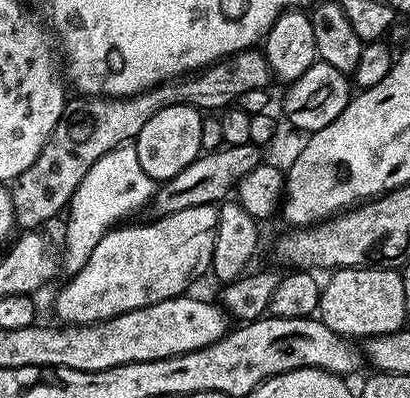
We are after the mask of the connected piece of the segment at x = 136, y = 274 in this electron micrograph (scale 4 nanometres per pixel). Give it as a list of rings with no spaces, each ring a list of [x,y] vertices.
[[[196,205],[180,212],[160,214],[156,223],[135,223],[119,225],[105,233],[97,241],[97,249],[89,253],[89,261],[81,265],[76,275],[70,276],[67,284],[59,291],[55,299],[55,315],[60,324],[96,323],[157,301],[172,299],[184,294],[187,287],[198,275],[207,275],[213,257],[213,241],[217,237],[218,210],[212,205]]]

